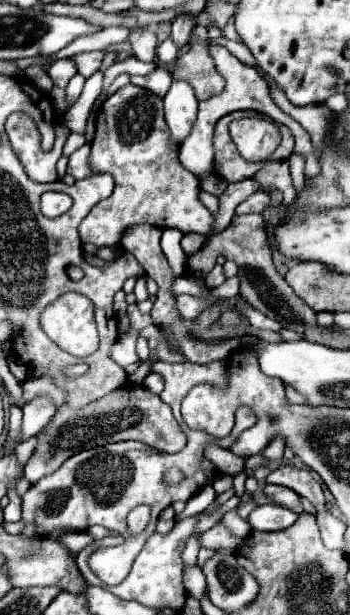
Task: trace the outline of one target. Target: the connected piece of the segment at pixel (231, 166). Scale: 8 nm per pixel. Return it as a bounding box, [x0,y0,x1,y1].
[214,111,264,181]

